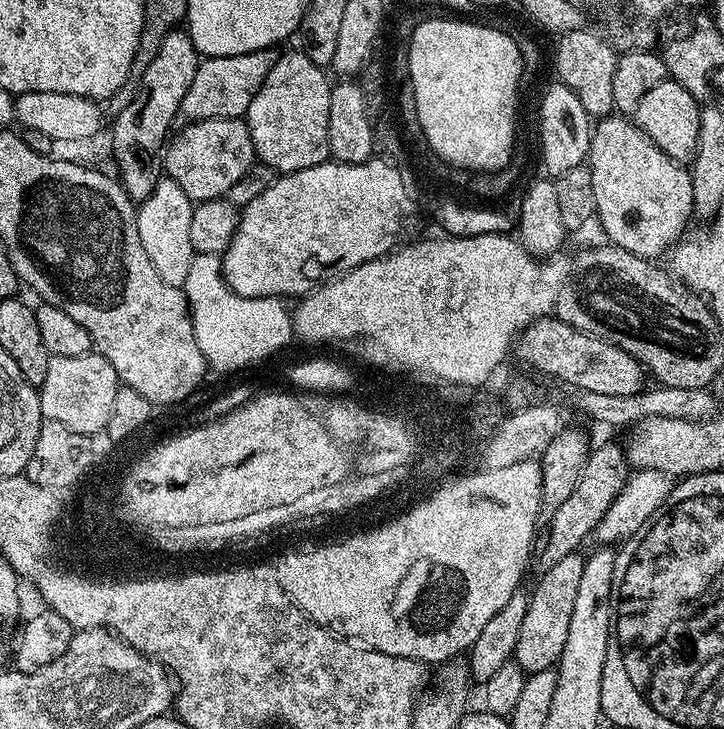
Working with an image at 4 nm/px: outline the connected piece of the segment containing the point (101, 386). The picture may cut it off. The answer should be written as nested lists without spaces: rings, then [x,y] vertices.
[[[95,351],[87,352],[78,358],[48,357],[46,366],[46,378],[39,384],[40,414],[44,420],[62,422],[62,426],[70,426],[70,430],[78,430],[78,434],[95,437],[96,432],[103,433],[110,422],[110,410],[114,406],[114,394],[121,388],[121,383],[116,379],[114,366],[106,362]]]

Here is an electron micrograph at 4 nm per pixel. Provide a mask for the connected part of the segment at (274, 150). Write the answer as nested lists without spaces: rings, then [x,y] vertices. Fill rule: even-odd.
[[[302,50],[281,51],[274,70],[266,74],[262,90],[254,94],[246,113],[250,138],[253,139],[255,159],[270,166],[277,174],[306,170],[329,159],[328,123],[332,84],[321,65],[310,62]]]

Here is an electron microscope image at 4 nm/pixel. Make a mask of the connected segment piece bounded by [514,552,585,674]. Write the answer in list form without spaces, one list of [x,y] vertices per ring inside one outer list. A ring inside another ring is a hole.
[[[580,552],[566,554],[550,570],[540,572],[536,589],[528,597],[526,618],[522,618],[522,630],[518,630],[514,663],[525,674],[555,669],[566,646],[566,634],[570,631],[570,614],[574,610],[574,598],[578,598],[578,582],[582,579],[585,557]]]

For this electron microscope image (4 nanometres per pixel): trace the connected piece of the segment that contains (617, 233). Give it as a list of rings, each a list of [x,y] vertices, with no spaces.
[[[609,114],[593,127],[590,167],[596,216],[617,248],[655,261],[689,231],[688,219],[694,216],[691,171],[666,155],[631,119]]]

